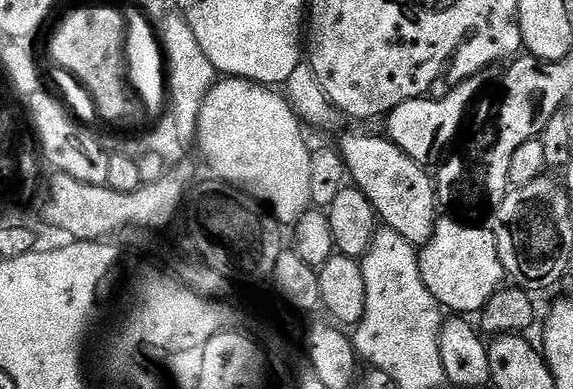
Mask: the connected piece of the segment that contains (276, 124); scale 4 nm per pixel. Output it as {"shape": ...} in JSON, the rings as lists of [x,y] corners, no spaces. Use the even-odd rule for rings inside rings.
{"shape":[[[225,77],[218,80],[199,111],[196,144],[205,152],[214,178],[228,181],[244,189],[250,197],[260,201],[282,223],[296,223],[313,205],[311,195],[311,145],[301,134],[302,122],[292,105],[276,88],[245,81],[242,77]]]}

